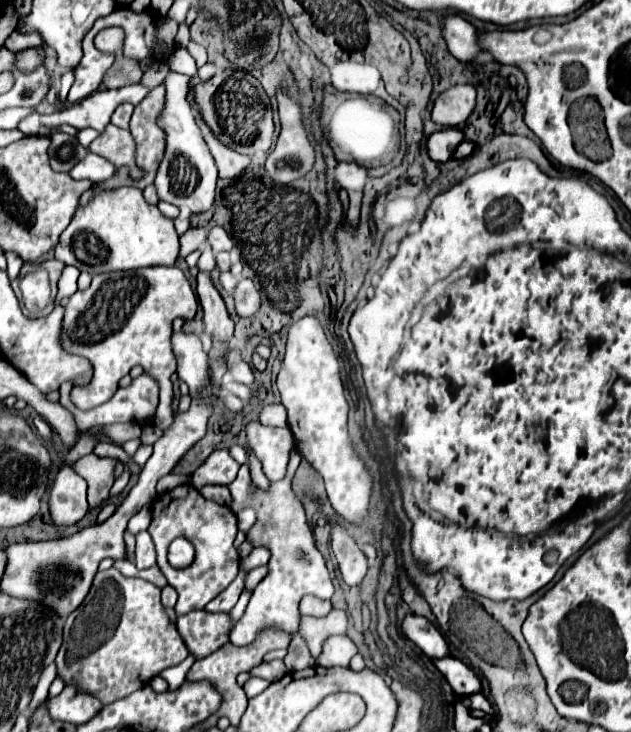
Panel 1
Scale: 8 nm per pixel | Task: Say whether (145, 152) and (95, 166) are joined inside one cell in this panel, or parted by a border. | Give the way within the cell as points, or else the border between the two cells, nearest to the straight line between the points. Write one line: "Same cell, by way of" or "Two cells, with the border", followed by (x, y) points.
Two cells, with the border (95, 184), (111, 179), (116, 174), (116, 169)

